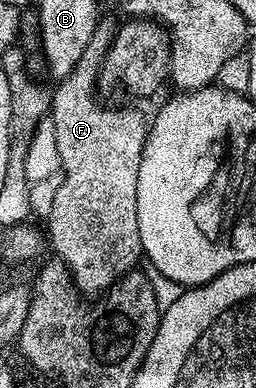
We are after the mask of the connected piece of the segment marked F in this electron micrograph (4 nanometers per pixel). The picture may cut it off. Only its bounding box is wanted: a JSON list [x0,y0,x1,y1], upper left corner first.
[46,26,150,298]

